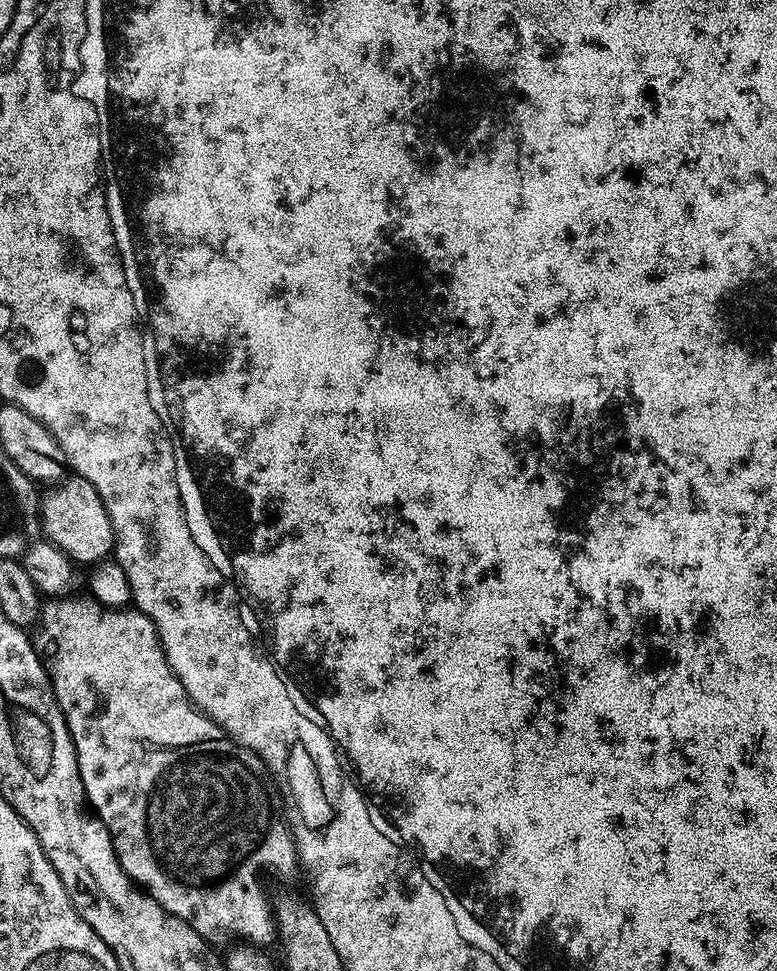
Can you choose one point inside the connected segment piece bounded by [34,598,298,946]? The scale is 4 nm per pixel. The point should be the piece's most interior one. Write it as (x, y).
(195, 819)

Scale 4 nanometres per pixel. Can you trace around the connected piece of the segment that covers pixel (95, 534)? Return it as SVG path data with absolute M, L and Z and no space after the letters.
M79 478L67 479L61 486L55 487L44 500L40 512L44 515L44 532L43 534L49 541L55 544L75 562L77 565L88 564L87 566L95 566L111 557L114 552L116 543L116 535L112 529L112 523L108 517L108 508L102 502L102 498L98 494L98 490L94 490L94 486L90 486L90 482Z

